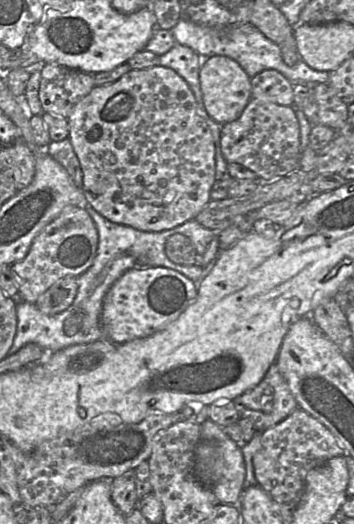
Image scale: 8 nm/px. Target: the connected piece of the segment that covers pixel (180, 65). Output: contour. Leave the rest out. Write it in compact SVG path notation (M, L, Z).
M183 16L172 28L171 32L176 44L167 53L159 57L158 65L174 70L187 82L194 94L198 114L209 127L215 145L215 180L210 191L210 198L213 201L224 200L229 198L228 187L231 183L231 176L227 170L228 163L221 152L221 125L208 115L202 100L199 76L203 65L203 58L211 56L231 58L242 67L251 79L265 70L276 70L286 77L292 85L312 84L313 87L316 84L327 83L329 80L329 72L312 69L303 60L299 60L293 66L286 65L280 46L265 37L252 24L233 25L229 28L210 28L189 21Z

